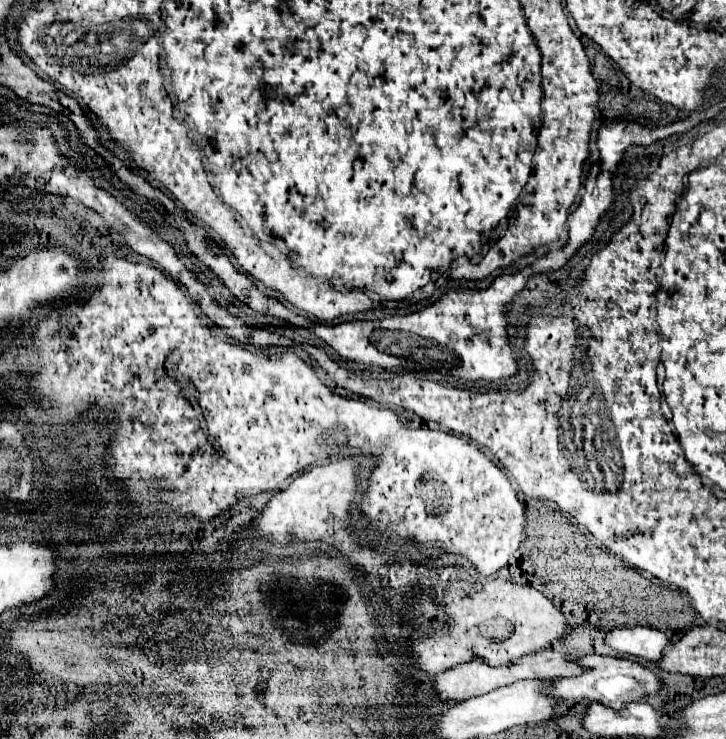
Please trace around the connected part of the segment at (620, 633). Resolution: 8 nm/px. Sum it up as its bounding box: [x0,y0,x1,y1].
[604,628,670,662]

